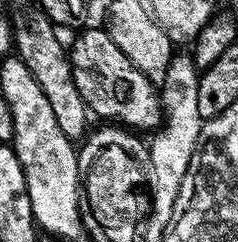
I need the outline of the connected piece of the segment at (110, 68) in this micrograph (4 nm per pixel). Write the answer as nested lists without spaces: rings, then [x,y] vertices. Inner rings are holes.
[[[103,27],[87,28],[79,33],[81,36],[73,42],[72,48],[70,44],[70,59],[72,77],[89,113],[96,115],[97,112],[108,119],[105,121],[131,126],[136,130],[159,129],[162,123],[162,96],[157,85],[152,84],[150,78],[146,78],[146,74],[142,74],[142,70],[138,70],[138,66],[134,66],[134,62],[126,58],[122,50],[118,50],[118,46],[114,46]]]

